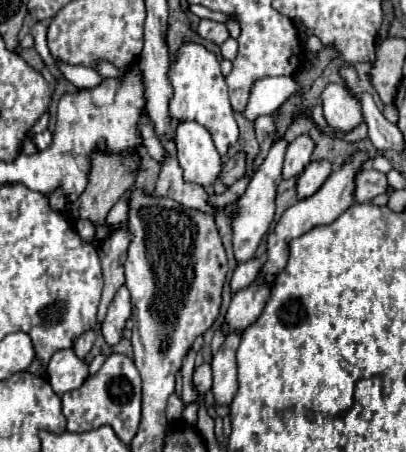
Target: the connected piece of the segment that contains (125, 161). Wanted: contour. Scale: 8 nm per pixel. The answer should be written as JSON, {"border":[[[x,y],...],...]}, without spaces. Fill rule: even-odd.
{"border":[[[95,152],[93,154],[93,166],[87,190],[79,196],[79,200],[73,202],[73,216],[89,220],[93,226],[103,226],[105,216],[111,210],[111,206],[135,184],[135,174],[139,168],[139,156],[137,154],[105,154]]]}

